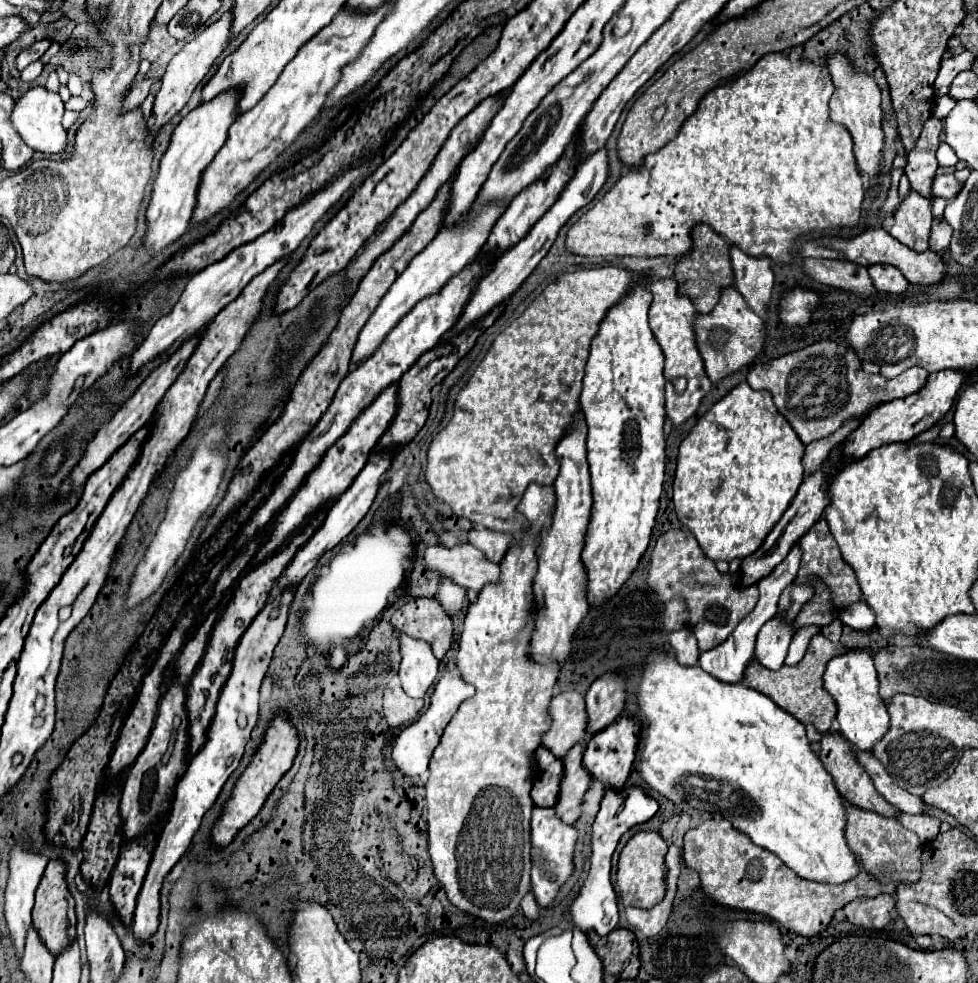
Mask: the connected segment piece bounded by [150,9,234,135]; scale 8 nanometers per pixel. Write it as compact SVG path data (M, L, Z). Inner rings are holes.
M232 9L226 11L216 23L212 23L206 31L202 31L194 41L186 43L182 47L182 51L178 55L172 57L172 61L168 63L168 69L164 73L164 77L160 79L160 89L156 93L156 101L154 101L154 113L156 113L156 125L150 129L150 133L154 135L166 121L172 119L172 115L176 115L190 99L192 91L196 89L196 85L204 79L204 75L210 71L210 67L214 65L214 61L218 59L218 55L224 51L224 47L230 41L232 35Z

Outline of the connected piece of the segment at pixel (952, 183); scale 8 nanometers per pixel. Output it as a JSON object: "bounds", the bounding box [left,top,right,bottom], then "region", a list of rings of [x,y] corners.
{"bounds":[932,175,960,201],"region":[[[940,175],[940,177],[934,179],[934,185],[932,185],[932,197],[934,197],[934,199],[942,197],[942,199],[950,201],[950,199],[956,197],[958,189],[960,189],[960,185],[958,185],[958,181],[956,181],[954,175]]]}

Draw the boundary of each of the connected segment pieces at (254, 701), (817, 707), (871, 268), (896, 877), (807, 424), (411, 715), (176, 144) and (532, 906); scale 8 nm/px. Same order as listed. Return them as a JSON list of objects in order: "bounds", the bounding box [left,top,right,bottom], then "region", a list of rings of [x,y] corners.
[{"bounds":[134,587,296,943],"region":[[[290,587],[276,595],[272,601],[264,605],[264,609],[256,615],[248,631],[240,637],[240,643],[236,645],[236,655],[232,659],[232,675],[224,683],[220,691],[220,699],[216,703],[216,715],[212,717],[212,723],[208,727],[208,735],[204,741],[204,747],[196,755],[192,755],[188,771],[178,781],[174,791],[174,803],[168,813],[168,819],[162,827],[162,833],[158,837],[156,849],[152,853],[152,861],[146,873],[146,879],[142,883],[138,901],[136,901],[136,915],[134,915],[134,939],[140,943],[146,943],[150,937],[154,937],[158,925],[160,925],[160,889],[164,885],[166,875],[176,865],[176,861],[186,853],[186,849],[192,843],[194,833],[198,831],[204,813],[216,803],[218,793],[226,779],[232,775],[232,771],[238,767],[240,757],[244,753],[244,745],[250,739],[250,731],[256,725],[258,719],[258,693],[262,679],[266,675],[266,669],[272,659],[272,651],[276,643],[282,637],[288,605],[292,601],[296,587]]]},{"bounds":[742,633,844,733],"region":[[[818,633],[810,639],[808,651],[796,667],[784,665],[780,671],[768,671],[766,667],[756,667],[756,659],[752,659],[752,663],[748,663],[748,671],[744,671],[742,683],[768,695],[780,709],[786,709],[800,723],[812,723],[816,731],[824,733],[830,729],[832,719],[836,717],[836,705],[834,699],[830,699],[830,695],[826,695],[826,691],[822,689],[822,673],[826,663],[840,653],[844,653],[844,647],[840,643],[830,643],[822,633]]]},{"bounds":[868,263,908,295],"region":[[[874,263],[874,265],[868,265],[868,275],[878,291],[900,295],[908,289],[908,281],[904,279],[904,275],[900,273],[898,267]]]},{"bounds":[842,797,922,883],"region":[[[842,797],[846,807],[848,823],[846,823],[846,843],[852,853],[862,859],[862,865],[868,873],[872,873],[880,883],[914,883],[920,879],[920,853],[922,845],[918,837],[904,829],[896,817],[888,819],[884,815],[876,815],[874,811],[864,811],[858,807],[850,807],[850,803]]]},{"bounds":[746,341,928,445],"region":[[[820,341],[788,355],[754,365],[746,381],[752,389],[768,389],[772,393],[776,407],[794,427],[800,441],[806,445],[810,441],[832,435],[844,419],[862,415],[874,403],[908,397],[920,391],[926,383],[926,377],[928,371],[924,371],[922,367],[910,367],[894,379],[868,375],[862,371],[860,361],[850,347],[836,341]]]},{"bounds":[384,681,424,727],"region":[[[398,681],[398,687],[384,689],[384,715],[390,727],[398,727],[402,723],[410,723],[422,711],[424,701],[408,697]]]},{"bounds":[144,89,240,253],"region":[[[240,89],[222,91],[214,99],[204,101],[196,109],[192,109],[174,129],[170,147],[162,157],[156,181],[152,185],[152,199],[146,211],[148,231],[144,237],[144,245],[152,253],[162,251],[166,245],[176,241],[186,231],[192,219],[192,211],[196,209],[196,189],[200,185],[202,173],[226,143],[226,133],[238,117],[236,105],[240,105],[240,97]]]},{"bounds":[520,891,538,919],"region":[[[528,891],[528,895],[522,899],[522,905],[520,907],[526,913],[526,917],[530,917],[530,919],[536,919],[538,917],[538,903],[536,903],[532,891]]]}]

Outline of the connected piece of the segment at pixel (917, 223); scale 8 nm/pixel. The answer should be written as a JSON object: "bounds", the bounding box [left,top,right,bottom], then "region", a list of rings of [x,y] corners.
{"bounds":[890,191,932,253],"region":[[[908,191],[902,203],[894,211],[894,225],[890,235],[910,249],[922,253],[928,249],[932,225],[932,199],[916,195],[916,191]]]}

